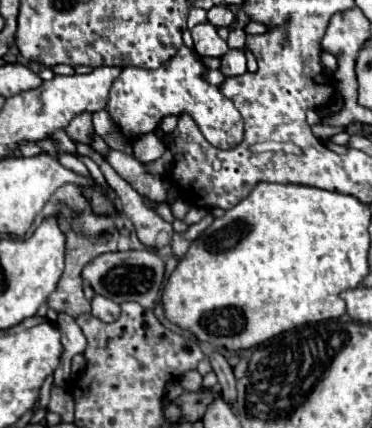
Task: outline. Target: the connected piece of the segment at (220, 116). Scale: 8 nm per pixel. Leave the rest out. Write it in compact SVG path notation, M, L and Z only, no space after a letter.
M181 45L177 55L169 59L169 63L163 63L159 69L125 67L111 85L105 109L111 119L119 123L121 133L129 141L153 133L159 127L161 119L167 115L179 117L181 113L187 113L193 117L211 145L219 149L237 147L243 139L243 119L235 105L225 95L221 95L221 89L205 81L205 73L207 67L203 65L199 53Z

